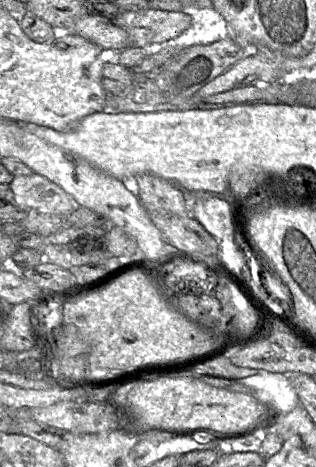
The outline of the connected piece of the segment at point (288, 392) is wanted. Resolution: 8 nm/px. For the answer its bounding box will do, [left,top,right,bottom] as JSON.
[236,370,300,415]

